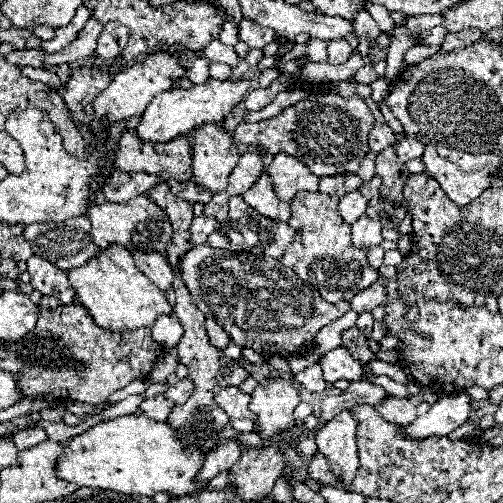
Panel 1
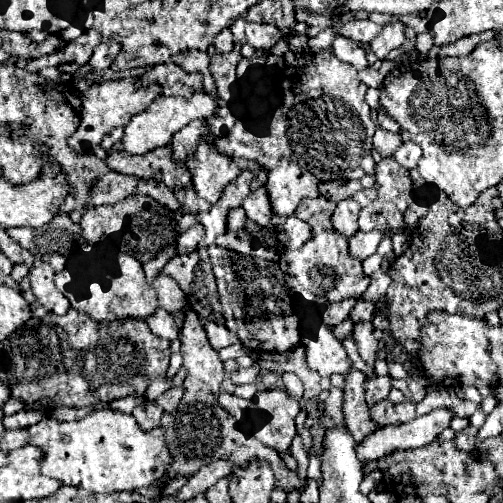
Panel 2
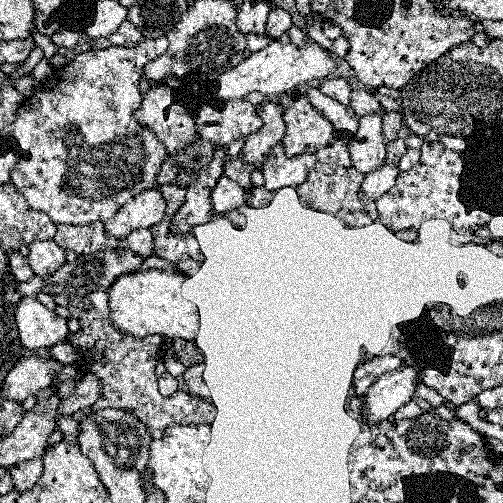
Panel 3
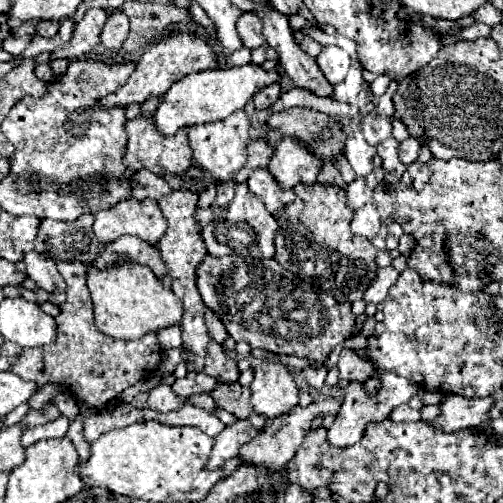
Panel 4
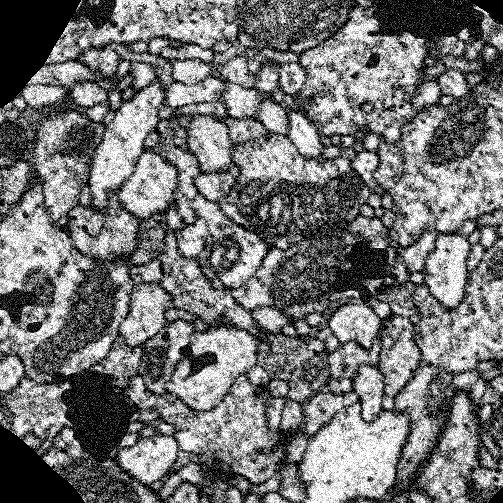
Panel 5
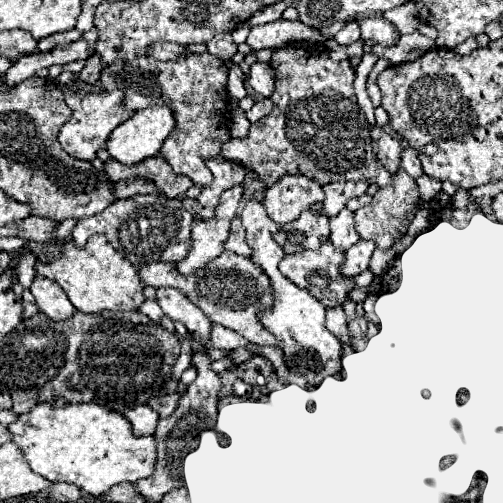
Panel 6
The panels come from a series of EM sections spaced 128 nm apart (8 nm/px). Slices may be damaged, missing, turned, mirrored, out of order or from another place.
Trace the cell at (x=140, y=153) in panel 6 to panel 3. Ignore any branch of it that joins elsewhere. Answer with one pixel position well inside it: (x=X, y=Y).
(x=281, y=67)

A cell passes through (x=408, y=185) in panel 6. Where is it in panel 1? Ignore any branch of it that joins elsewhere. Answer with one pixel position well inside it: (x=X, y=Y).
(x=390, y=208)

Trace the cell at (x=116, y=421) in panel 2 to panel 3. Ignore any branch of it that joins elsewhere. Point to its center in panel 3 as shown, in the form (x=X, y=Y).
(x=193, y=465)

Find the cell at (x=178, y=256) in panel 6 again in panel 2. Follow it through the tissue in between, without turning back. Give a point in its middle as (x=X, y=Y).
(x=189, y=241)

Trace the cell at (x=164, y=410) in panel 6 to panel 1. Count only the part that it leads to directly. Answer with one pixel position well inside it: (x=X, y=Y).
(x=179, y=394)

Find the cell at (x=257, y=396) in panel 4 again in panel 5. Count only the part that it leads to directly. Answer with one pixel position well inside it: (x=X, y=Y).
(x=350, y=323)

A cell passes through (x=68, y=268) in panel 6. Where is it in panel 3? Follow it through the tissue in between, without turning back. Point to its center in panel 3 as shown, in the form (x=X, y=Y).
(x=155, y=302)

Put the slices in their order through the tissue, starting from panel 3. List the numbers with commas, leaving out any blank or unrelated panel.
3, 5, 4, 1, 2, 6

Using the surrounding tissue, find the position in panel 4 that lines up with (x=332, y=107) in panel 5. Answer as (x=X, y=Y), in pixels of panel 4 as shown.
(x=411, y=206)

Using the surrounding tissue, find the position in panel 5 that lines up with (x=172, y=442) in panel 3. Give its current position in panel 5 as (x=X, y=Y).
(x=330, y=442)

